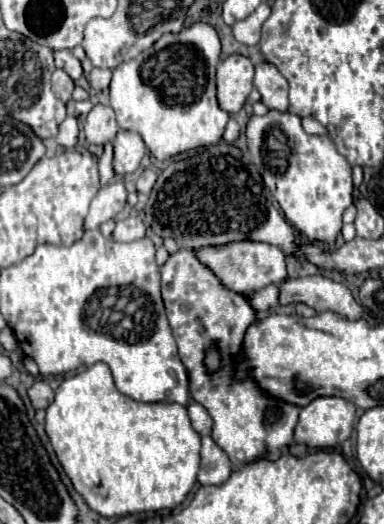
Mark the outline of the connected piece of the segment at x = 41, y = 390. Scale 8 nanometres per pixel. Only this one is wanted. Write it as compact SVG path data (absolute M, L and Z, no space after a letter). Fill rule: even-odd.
M36 379L32 383L32 387L28 389L28 397L30 397L30 403L34 409L46 409L48 403L52 403L52 395L54 395L54 391L42 379Z

